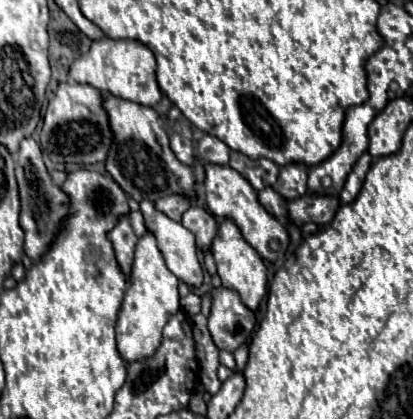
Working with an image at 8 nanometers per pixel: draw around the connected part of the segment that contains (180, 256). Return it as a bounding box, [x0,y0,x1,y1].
[140,199,204,287]

